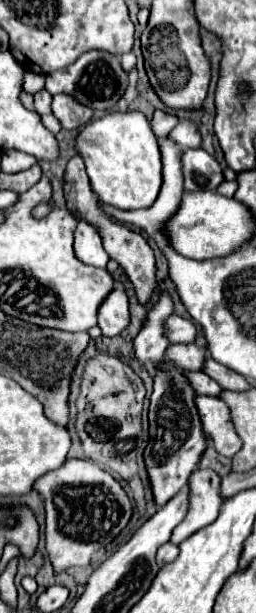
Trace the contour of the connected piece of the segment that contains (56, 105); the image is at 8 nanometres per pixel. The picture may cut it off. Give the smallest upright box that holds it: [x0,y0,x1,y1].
[51,94,93,130]

